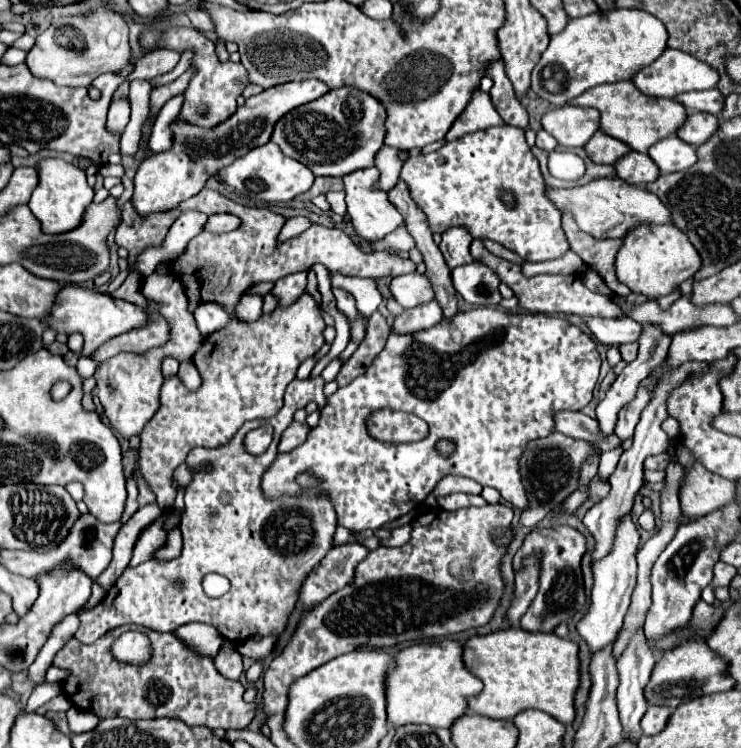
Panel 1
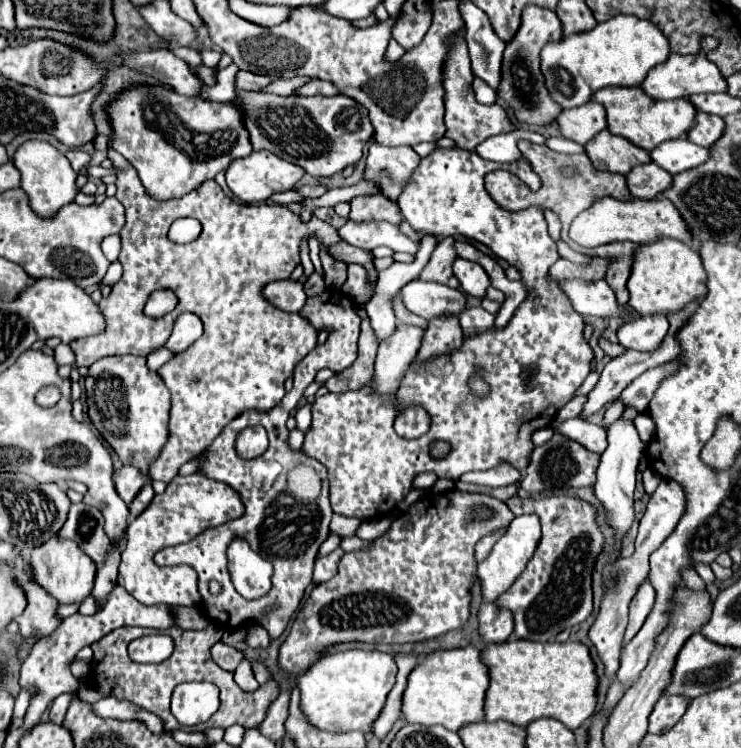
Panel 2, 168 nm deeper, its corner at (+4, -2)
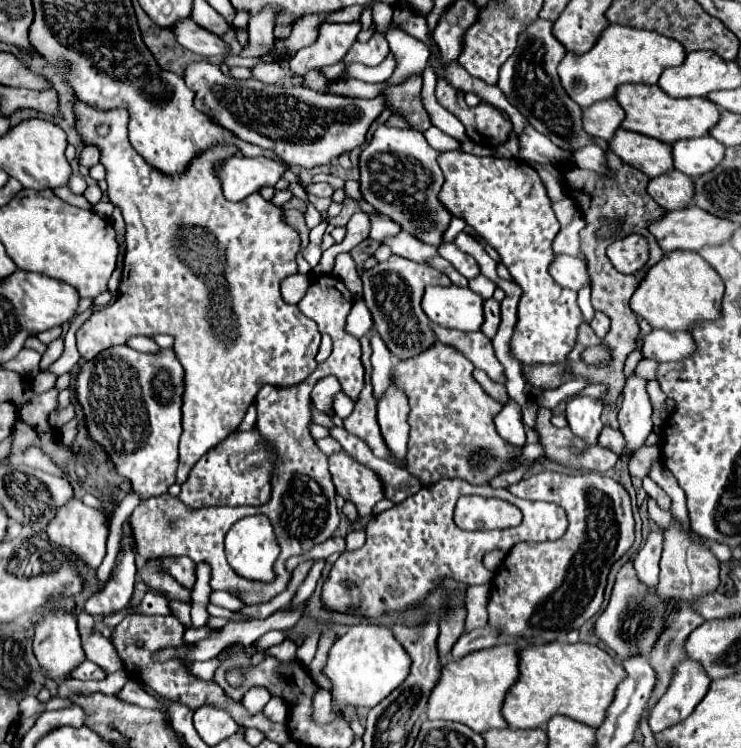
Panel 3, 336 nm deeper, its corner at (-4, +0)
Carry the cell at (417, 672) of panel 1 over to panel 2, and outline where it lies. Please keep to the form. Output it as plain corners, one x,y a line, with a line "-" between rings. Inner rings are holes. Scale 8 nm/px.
475,646
435,650
421,656
421,662
413,668
407,678
407,688
403,694
401,718
411,724
433,726
441,724
447,730
457,732
461,726
483,720
483,700
489,686
487,668
481,662
481,650

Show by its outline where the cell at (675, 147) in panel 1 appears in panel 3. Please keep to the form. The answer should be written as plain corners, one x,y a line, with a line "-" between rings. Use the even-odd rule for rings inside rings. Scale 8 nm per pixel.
713,136
679,140
673,144
675,168
691,178
711,172
725,158
725,146

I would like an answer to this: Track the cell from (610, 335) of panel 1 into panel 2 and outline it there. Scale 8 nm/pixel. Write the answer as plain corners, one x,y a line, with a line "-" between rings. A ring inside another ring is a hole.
663,314
643,316
633,322
625,322
617,330
617,338
625,348
633,350
655,350
665,338
669,322

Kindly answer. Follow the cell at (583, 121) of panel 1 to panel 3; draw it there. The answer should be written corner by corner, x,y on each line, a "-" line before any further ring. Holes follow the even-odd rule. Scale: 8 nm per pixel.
601,100
589,108
583,108
583,128
593,138
611,140
621,126
625,110
617,100

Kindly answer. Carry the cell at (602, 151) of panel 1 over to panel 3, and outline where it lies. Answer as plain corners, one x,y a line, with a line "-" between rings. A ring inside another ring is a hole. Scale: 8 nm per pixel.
619,128
609,146
623,162
645,172
649,178
673,170
671,146
665,142
657,142
651,136

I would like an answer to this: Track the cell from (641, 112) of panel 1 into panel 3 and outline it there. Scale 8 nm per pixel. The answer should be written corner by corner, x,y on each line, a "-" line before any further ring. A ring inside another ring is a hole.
623,84
619,86
615,98
625,110
625,120
621,124
625,130
647,134
667,144
687,138
701,138
709,134
719,120
719,108
709,98
671,98
657,84

